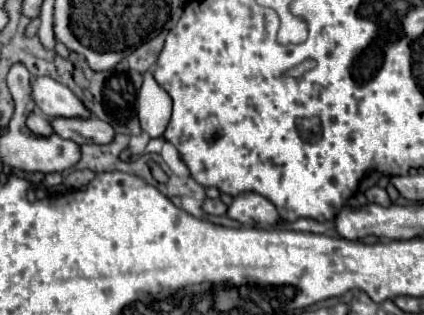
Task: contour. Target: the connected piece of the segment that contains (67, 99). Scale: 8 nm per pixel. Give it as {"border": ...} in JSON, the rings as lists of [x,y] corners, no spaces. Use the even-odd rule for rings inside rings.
{"border":[[[38,76],[32,80],[32,100],[34,104],[48,116],[64,116],[64,118],[72,118],[72,116],[90,116],[90,112],[86,110],[86,106],[74,96],[74,92],[56,82],[50,76]]]}

